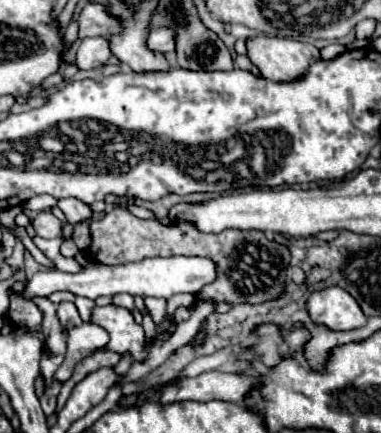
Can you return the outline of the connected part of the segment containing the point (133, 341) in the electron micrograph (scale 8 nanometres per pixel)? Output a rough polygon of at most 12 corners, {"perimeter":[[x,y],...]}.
{"perimeter":[[95,307],[93,323],[109,331],[107,349],[147,355],[143,327],[125,307]]}

